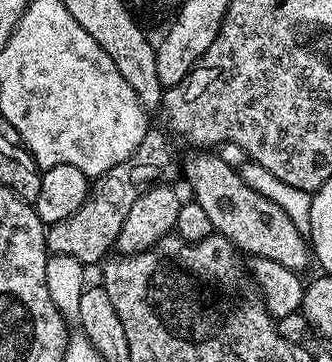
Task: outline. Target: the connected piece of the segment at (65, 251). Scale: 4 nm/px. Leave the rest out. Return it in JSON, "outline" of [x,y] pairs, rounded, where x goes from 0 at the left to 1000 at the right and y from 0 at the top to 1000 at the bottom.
{"outline":[[[470,362],[440,367],[431,395],[419,395],[419,406],[392,434],[370,439],[370,450],[358,450],[358,461],[334,461],[334,472],[322,472],[307,489],[289,492],[271,508],[262,550],[250,561],[250,572],[238,572],[238,583],[226,583],[226,594],[202,594],[202,605],[145,624],[136,646],[139,691],[178,710],[223,710],[259,738],[277,738],[289,721],[295,727],[313,724],[352,674],[352,652],[358,638],[370,638],[370,613],[383,605],[407,550],[419,550],[419,539],[431,539],[467,508],[518,503],[524,497],[518,489],[530,478],[536,486],[539,456],[536,448],[533,456],[521,448],[515,425],[497,423],[494,373],[470,367]]]}

